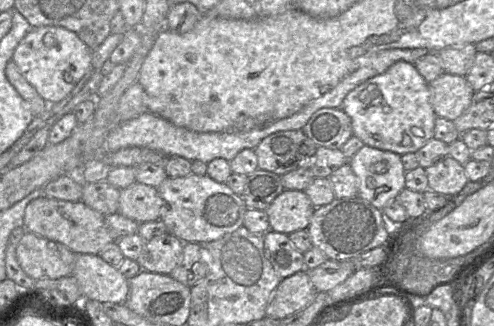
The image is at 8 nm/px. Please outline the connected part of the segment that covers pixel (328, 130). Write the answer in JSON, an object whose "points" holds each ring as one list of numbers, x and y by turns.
{"points":[[341,108,317,110,302,128,319,147,340,149,353,135,350,117]]}

